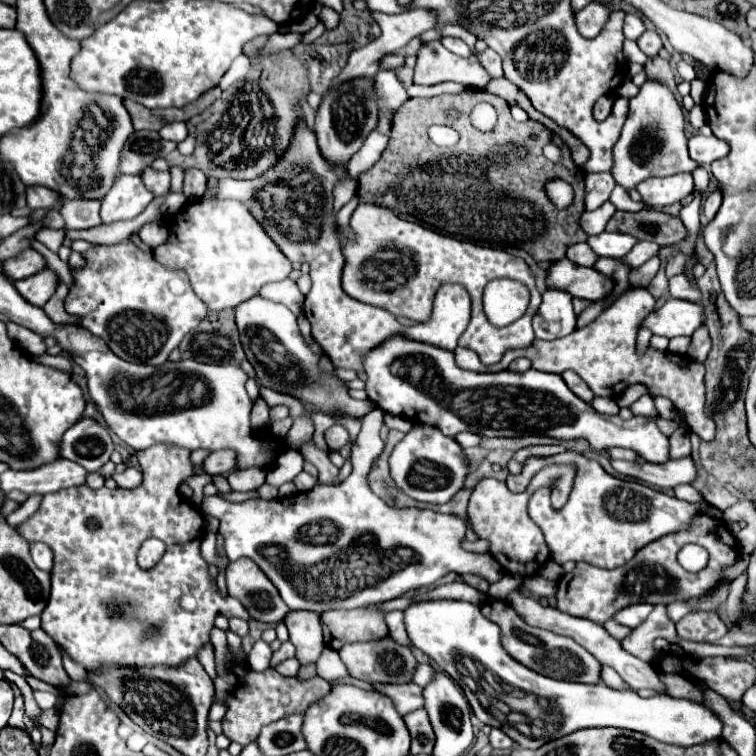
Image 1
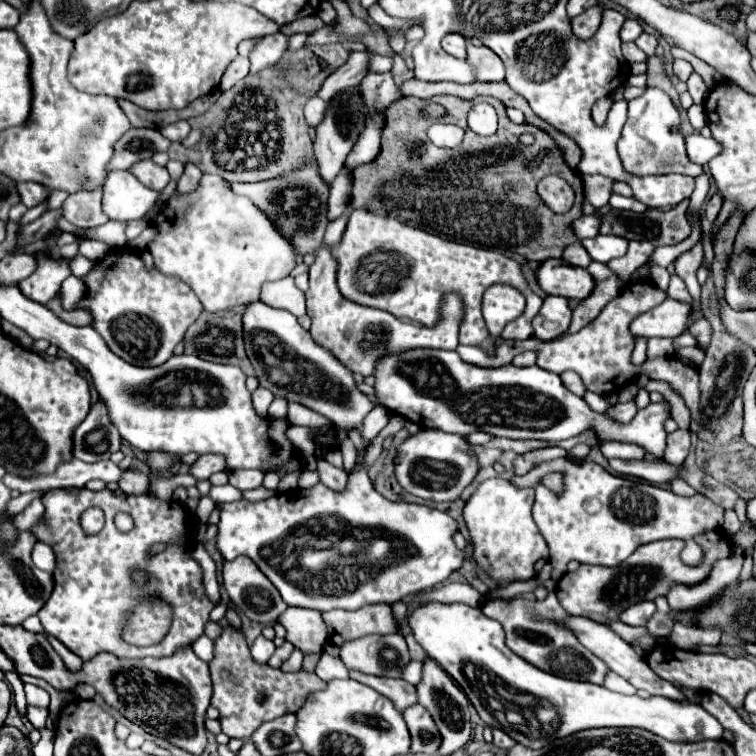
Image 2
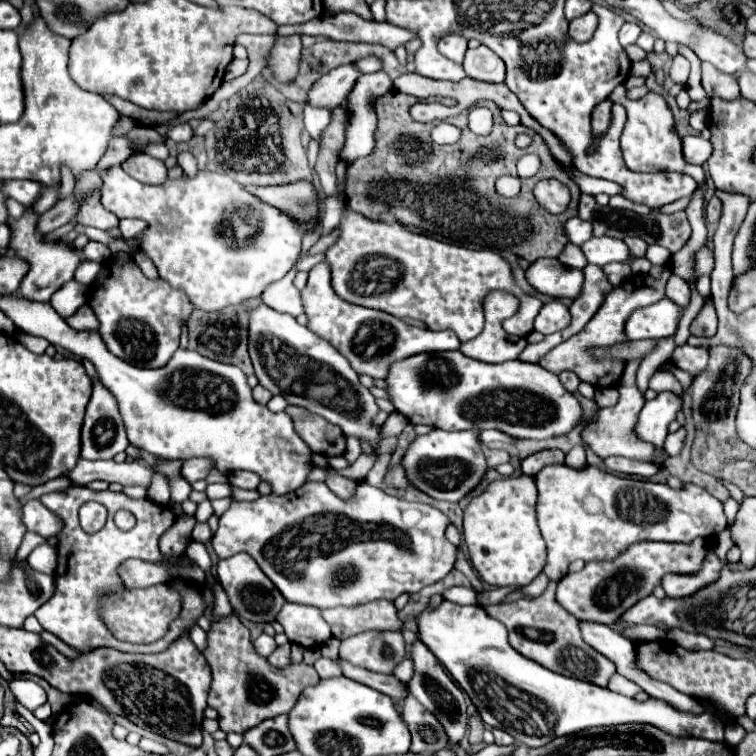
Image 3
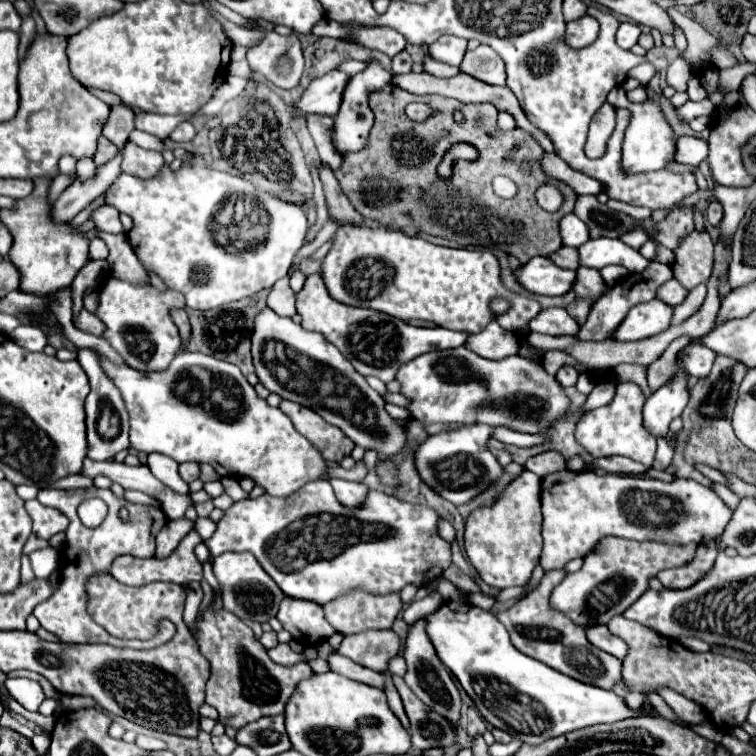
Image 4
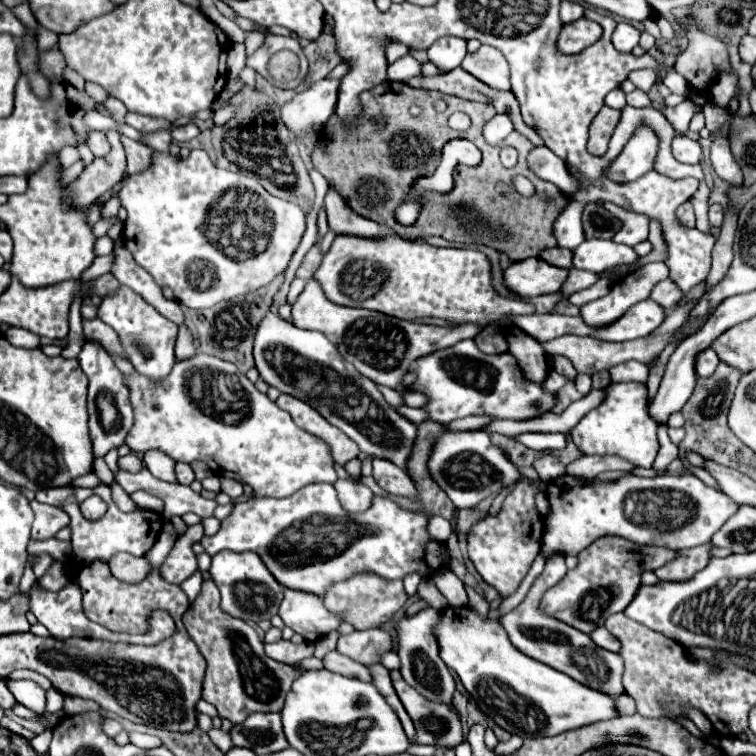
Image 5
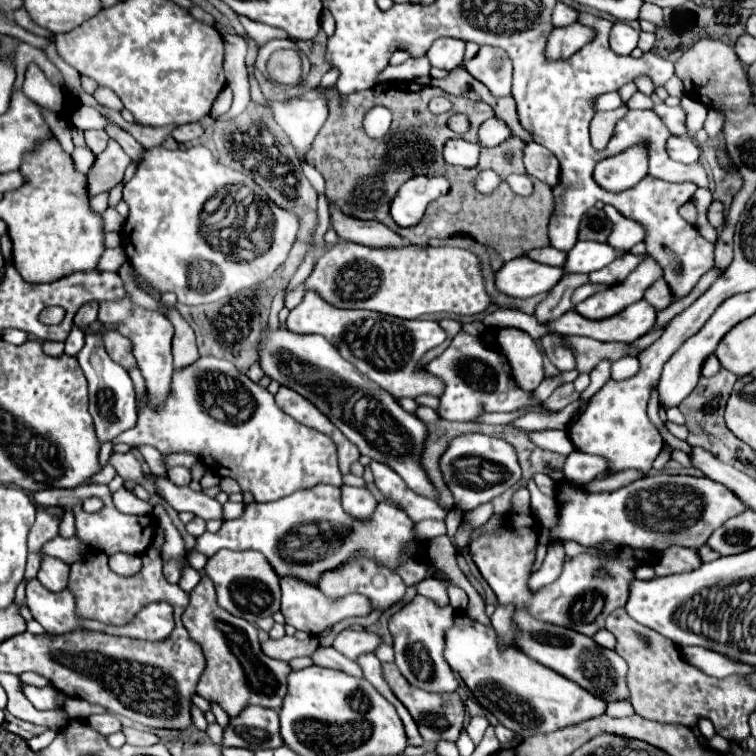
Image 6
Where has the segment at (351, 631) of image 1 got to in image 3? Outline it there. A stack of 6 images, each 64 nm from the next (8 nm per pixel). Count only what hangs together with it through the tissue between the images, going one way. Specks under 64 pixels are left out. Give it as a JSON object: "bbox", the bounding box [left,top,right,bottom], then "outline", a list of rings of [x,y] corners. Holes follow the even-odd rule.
{"bbox":[322,600,400,640],"outline":[[[374,600],[358,606],[336,606],[322,610],[324,620],[330,624],[332,634],[340,640],[366,632],[366,630],[400,630],[396,606],[392,600]]]}

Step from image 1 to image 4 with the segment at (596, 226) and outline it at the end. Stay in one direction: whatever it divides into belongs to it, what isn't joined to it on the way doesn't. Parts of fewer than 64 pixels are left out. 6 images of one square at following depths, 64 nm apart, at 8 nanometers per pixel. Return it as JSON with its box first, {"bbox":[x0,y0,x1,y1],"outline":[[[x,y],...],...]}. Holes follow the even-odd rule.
{"bbox":[558,212,590,248],"outline":[[[574,212],[566,214],[566,216],[560,220],[558,228],[560,228],[560,236],[562,236],[562,244],[564,244],[564,246],[574,246],[574,248],[578,248],[580,244],[584,244],[584,242],[590,239],[586,224],[584,224]]]}

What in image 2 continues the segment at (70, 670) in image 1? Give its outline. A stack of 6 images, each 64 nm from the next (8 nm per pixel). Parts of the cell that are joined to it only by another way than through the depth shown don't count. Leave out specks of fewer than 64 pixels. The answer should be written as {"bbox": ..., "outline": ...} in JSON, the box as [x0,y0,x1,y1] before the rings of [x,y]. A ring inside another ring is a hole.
{"bbox":[47,635,83,671],"outline":[[[47,635],[47,639],[52,647],[56,650],[56,652],[61,656],[69,670],[76,671],[82,667],[83,661],[81,660],[81,658],[71,652],[58,639],[49,635]]]}

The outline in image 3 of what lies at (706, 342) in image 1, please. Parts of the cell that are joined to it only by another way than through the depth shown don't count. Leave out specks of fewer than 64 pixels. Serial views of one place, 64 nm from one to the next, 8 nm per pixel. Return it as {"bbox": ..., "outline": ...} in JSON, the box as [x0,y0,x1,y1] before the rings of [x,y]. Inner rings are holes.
{"bbox":[690,296,718,336],"outline":[[[710,296],[704,302],[702,310],[698,312],[698,316],[692,320],[690,334],[692,336],[710,336],[710,334],[716,334],[716,324],[718,324],[718,316],[716,316],[716,308],[714,308],[714,300]]]}

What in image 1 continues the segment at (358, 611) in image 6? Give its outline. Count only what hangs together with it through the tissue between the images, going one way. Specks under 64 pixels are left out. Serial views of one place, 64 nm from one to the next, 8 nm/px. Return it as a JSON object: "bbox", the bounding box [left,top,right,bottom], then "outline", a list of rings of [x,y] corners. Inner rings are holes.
{"bbox":[284,610,326,664],"outline":[[[292,610],[284,616],[284,624],[290,632],[290,642],[296,648],[300,664],[316,662],[322,650],[326,648],[320,616],[316,612]]]}

